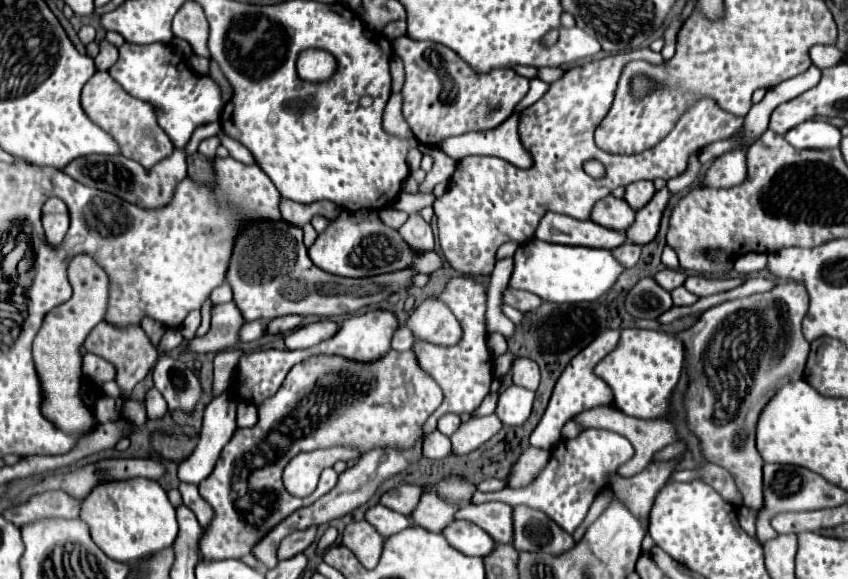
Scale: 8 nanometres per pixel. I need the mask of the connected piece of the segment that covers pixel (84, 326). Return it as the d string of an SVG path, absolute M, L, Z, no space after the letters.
M77 255L67 265L67 277L73 287L73 297L47 313L43 327L39 329L33 341L33 359L43 383L45 405L43 413L61 429L75 431L85 429L91 423L89 409L79 399L79 383L81 383L81 363L83 363L83 341L89 331L105 319L109 305L109 277L97 265L97 261L89 255Z

